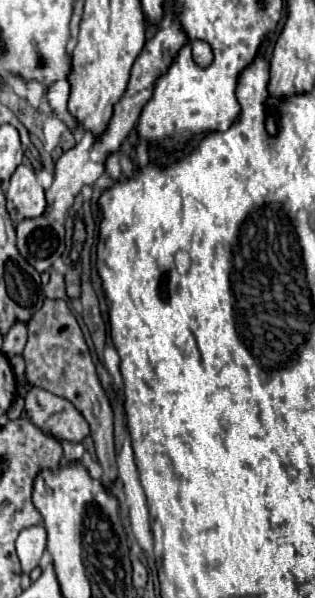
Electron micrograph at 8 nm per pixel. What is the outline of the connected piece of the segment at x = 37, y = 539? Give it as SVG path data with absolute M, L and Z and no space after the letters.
M38 524L38 526L24 528L18 536L16 550L18 550L20 564L22 564L22 572L30 574L40 564L40 558L46 550L46 530L44 530L44 526Z

